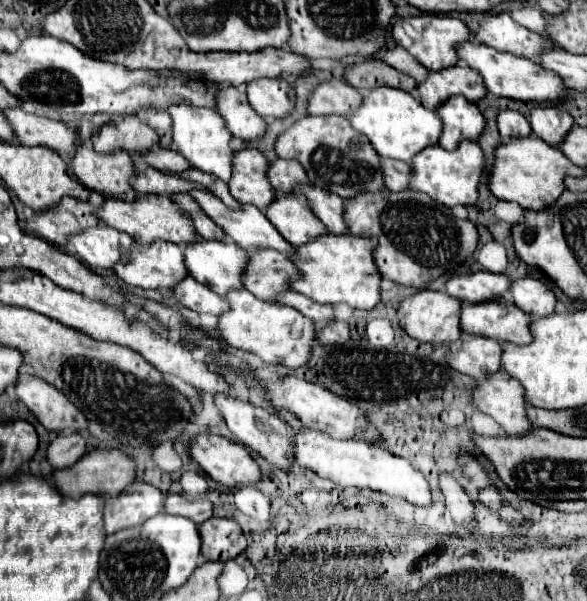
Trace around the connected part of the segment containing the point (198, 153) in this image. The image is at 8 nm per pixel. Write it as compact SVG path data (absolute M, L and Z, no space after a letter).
M177 103L167 109L173 121L173 147L189 161L191 167L201 169L205 173L213 173L215 177L229 181L231 177L231 159L233 149L229 147L231 133L225 129L221 115L207 107L195 107L191 103Z

